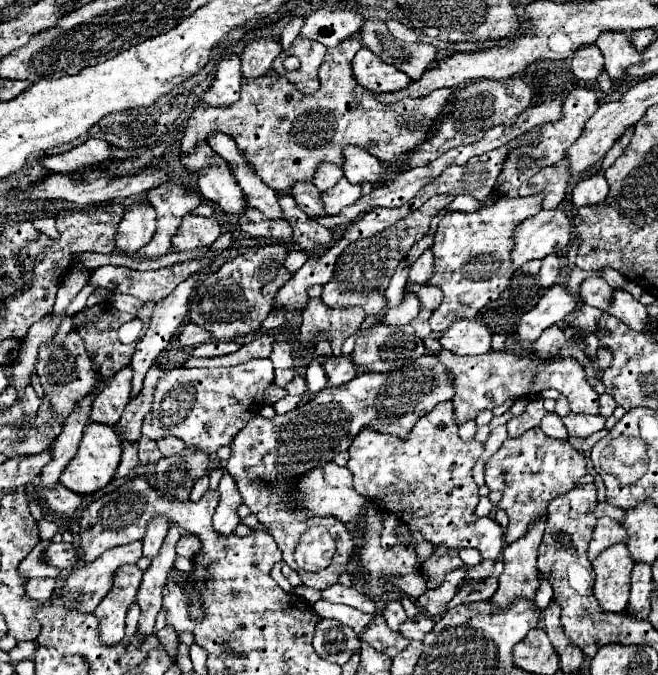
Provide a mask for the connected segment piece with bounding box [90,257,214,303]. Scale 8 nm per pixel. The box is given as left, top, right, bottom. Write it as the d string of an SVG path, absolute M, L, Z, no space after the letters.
M200 257L200 259L194 259L194 261L184 261L184 263L176 263L176 265L158 269L158 271L144 271L144 273L134 271L134 269L128 269L128 267L112 267L112 265L110 267L98 267L94 271L92 279L90 279L90 287L92 289L104 287L104 289L110 289L110 291L118 291L118 293L124 293L124 295L132 295L132 297L140 299L142 303L160 301L168 293L172 293L180 281L188 279L196 271L202 271L202 269L210 267L212 261L214 261L214 257Z

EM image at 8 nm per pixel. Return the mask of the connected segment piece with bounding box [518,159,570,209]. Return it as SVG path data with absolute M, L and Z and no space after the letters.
M562 159L560 163L554 163L550 167L542 167L532 179L524 181L518 189L520 195L534 195L544 193L544 209L556 209L558 201L564 199L570 173L568 173L568 159Z

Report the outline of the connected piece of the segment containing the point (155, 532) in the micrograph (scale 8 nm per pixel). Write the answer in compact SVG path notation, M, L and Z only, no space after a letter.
M154 517L154 519L148 523L146 535L144 535L144 539L142 539L142 543L144 543L144 557L152 559L152 557L158 555L158 549L160 549L160 545L162 545L162 541L164 541L168 529L170 529L170 521L168 521L166 517Z

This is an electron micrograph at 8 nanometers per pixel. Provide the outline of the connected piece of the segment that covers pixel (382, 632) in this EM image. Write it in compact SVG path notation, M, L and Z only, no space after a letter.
M378 611L378 615L374 615L374 619L364 629L362 639L368 641L368 645L372 645L374 649L378 649L380 653L384 653L388 657L396 657L410 643L408 639L404 639L400 633L392 631L386 625L386 619L384 619L384 615L380 611Z

